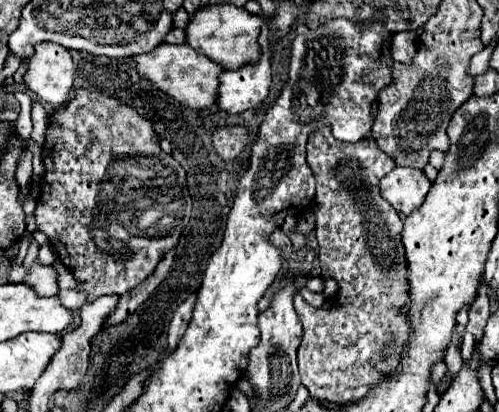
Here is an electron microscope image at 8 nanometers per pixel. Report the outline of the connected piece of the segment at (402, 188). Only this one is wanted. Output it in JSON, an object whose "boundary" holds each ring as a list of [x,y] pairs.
{"boundary":[[[395,167],[381,179],[383,197],[393,205],[397,213],[407,217],[421,207],[431,183],[423,171],[411,167]]]}

